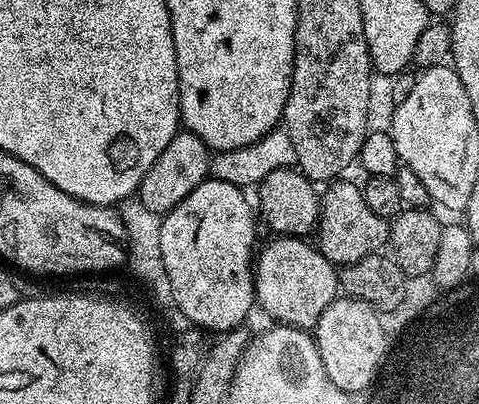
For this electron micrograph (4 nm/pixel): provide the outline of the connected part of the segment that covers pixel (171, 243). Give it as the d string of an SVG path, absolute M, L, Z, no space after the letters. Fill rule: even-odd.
M205 179L160 222L162 263L172 288L172 305L182 314L185 322L201 331L213 329L219 335L230 329L239 329L245 324L248 312L254 309L256 282L254 280L254 250L256 245L256 221L254 205L244 198L245 190L239 185L225 181Z

